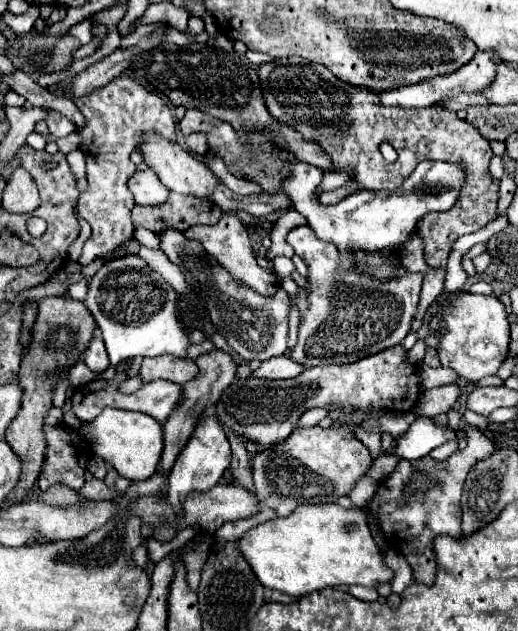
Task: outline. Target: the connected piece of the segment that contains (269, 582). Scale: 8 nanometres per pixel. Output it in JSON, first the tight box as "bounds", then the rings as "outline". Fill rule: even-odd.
{"bounds":[240,504,392,596],"outline":[[[300,504],[292,516],[278,518],[270,522],[262,522],[256,528],[248,530],[240,542],[240,552],[254,570],[256,578],[264,588],[278,590],[290,596],[304,596],[314,590],[322,590],[328,586],[366,586],[378,588],[382,582],[392,580],[392,570],[384,566],[384,550],[380,550],[370,534],[368,520],[362,508],[346,510],[340,504]]]}

